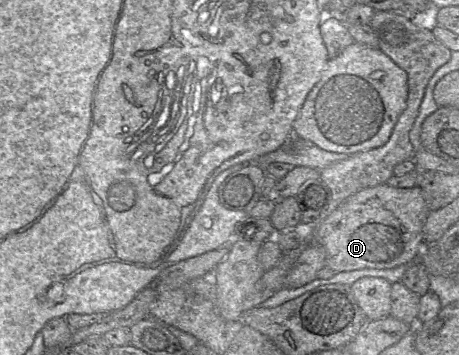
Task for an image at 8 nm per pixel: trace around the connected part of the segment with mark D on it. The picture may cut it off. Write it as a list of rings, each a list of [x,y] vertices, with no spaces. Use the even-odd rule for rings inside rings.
[[[385,183],[375,187],[361,190],[353,196],[349,197],[326,219],[319,222],[318,226],[315,228],[315,231],[313,232],[312,242],[318,243],[324,248],[326,253],[326,266],[334,270],[336,273],[352,271],[357,269],[392,269],[404,264],[412,263],[415,259],[419,258],[419,255],[422,253],[422,250],[424,249],[423,226],[427,220],[429,213],[430,210],[427,206],[423,191],[420,187],[395,188]]]

